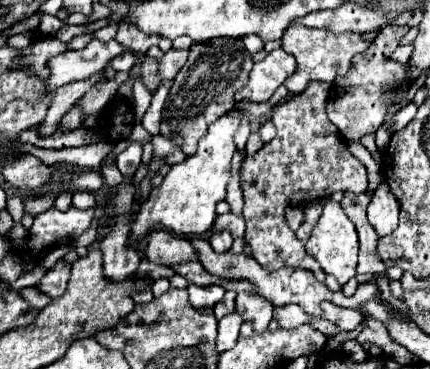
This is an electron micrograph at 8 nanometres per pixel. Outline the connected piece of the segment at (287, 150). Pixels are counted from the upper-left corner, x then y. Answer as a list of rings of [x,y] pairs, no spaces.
[[[308,84],[306,92],[284,100],[274,106],[272,110],[272,124],[276,126],[276,136],[272,142],[264,144],[262,150],[256,152],[256,156],[246,158],[242,164],[242,180],[244,180],[244,218],[246,218],[246,234],[244,240],[252,248],[252,256],[258,260],[262,268],[278,270],[282,266],[302,266],[310,270],[318,282],[324,282],[326,274],[322,272],[320,264],[314,258],[308,258],[304,244],[296,238],[295,232],[290,230],[285,220],[286,206],[306,206],[304,202],[312,202],[316,198],[330,196],[334,192],[364,192],[368,188],[366,180],[366,168],[364,164],[352,156],[348,150],[348,144],[342,140],[338,128],[330,124],[326,116],[326,100],[330,94],[330,84]]]

